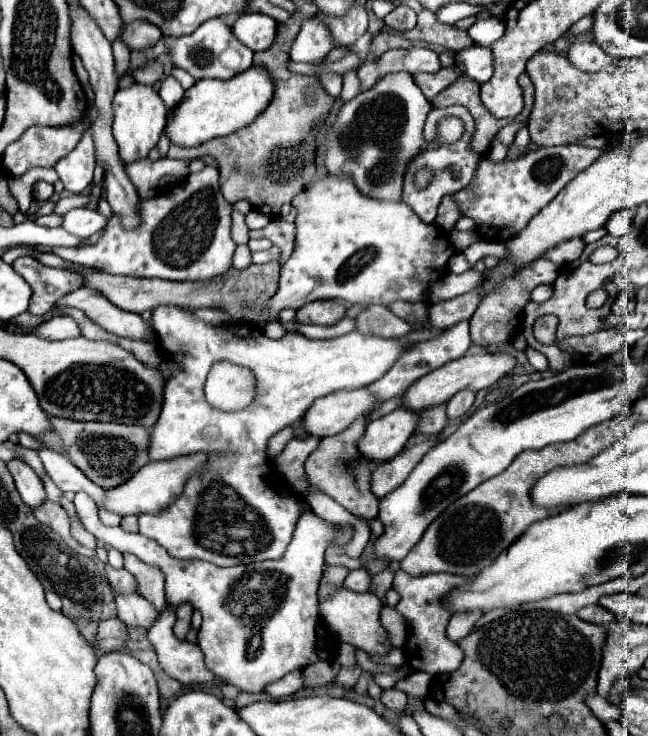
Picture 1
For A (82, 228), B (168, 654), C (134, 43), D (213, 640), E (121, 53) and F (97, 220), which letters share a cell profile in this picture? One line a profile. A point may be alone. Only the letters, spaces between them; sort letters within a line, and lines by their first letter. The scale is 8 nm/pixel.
A F
B
C
D
E

